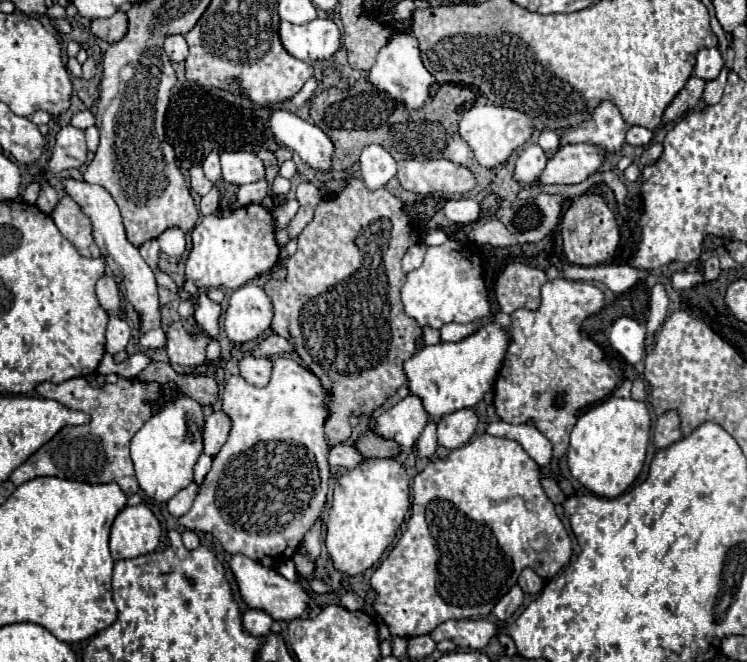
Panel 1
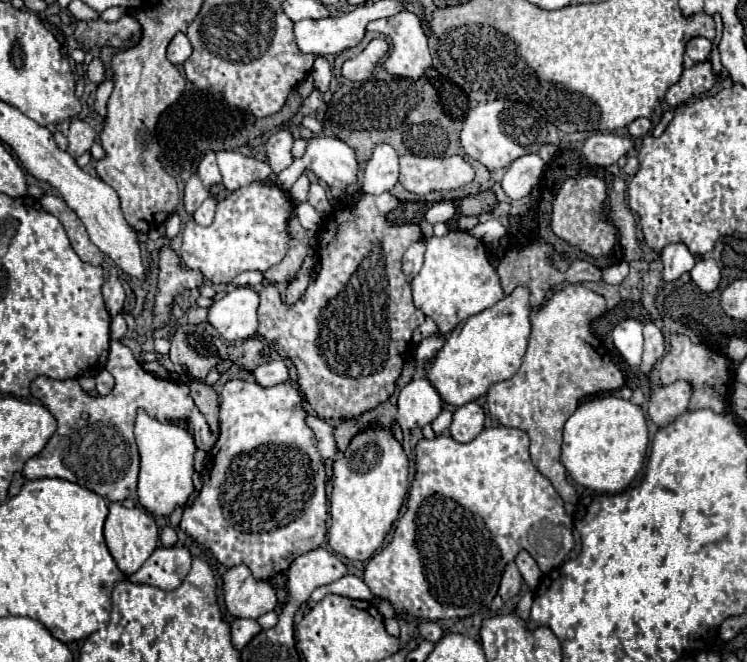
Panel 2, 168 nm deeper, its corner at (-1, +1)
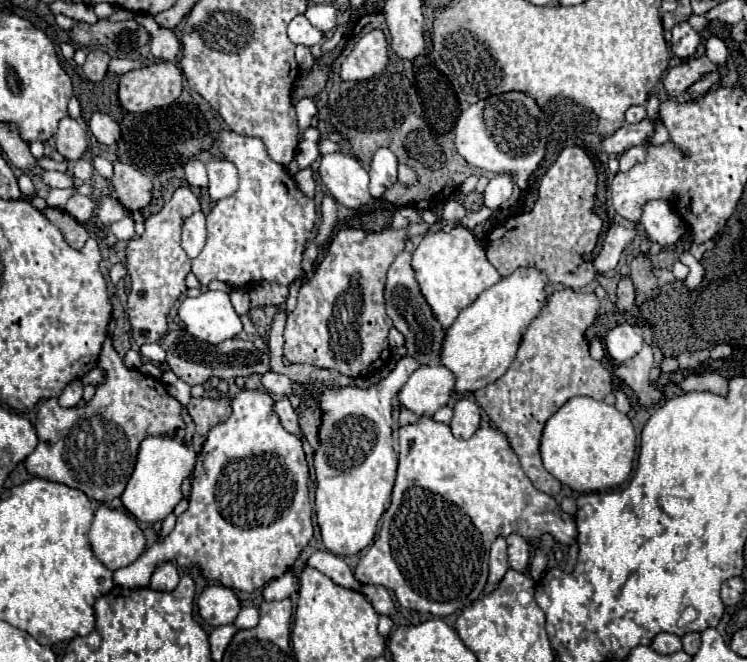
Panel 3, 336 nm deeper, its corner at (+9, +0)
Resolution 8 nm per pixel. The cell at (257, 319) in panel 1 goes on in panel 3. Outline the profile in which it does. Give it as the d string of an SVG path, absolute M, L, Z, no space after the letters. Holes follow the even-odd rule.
M204 290L198 298L186 298L178 316L192 336L208 344L220 344L242 332L242 320L226 292Z

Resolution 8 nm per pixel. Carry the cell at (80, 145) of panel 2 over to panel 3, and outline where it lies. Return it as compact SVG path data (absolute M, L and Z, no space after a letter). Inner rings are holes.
M62 118L60 120L60 126L58 126L54 140L56 140L56 150L66 160L78 160L88 146L86 130L74 118Z

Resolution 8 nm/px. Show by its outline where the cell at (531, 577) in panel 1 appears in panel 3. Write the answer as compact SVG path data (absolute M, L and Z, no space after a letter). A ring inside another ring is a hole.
M518 534L508 536L506 542L508 542L510 568L516 570L516 572L526 572L526 568L530 564L530 546L528 546L528 542Z

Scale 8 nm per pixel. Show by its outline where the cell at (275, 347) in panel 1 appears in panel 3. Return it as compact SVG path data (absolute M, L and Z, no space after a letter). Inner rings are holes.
M172 330L160 340L160 346L166 350L166 362L168 362L170 370L190 386L204 384L210 376L218 376L218 378L228 380L228 378L238 378L238 376L264 374L270 370L268 354L260 352L252 342L240 340L240 338L224 340L218 346L214 346L214 344L200 342L198 338L194 338L186 330Z

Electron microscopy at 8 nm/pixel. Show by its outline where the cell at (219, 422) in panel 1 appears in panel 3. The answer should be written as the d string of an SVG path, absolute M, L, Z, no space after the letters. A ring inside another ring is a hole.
M110 336L102 344L97 365L104 369L104 380L96 387L96 396L90 402L62 408L58 398L48 398L38 406L34 426L40 442L24 466L30 476L66 484L96 502L112 502L126 488L140 440L186 428L186 424L180 402L168 394L160 380L126 368Z

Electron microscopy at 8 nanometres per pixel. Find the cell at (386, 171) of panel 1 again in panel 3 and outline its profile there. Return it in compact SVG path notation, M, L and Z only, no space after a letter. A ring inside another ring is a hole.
M378 148L370 164L370 196L380 198L398 178L396 178L398 160L388 148Z

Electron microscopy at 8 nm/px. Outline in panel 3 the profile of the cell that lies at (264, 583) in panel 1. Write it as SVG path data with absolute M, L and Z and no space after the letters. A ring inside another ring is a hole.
M222 584L208 586L198 598L198 612L210 626L234 624L240 608L242 606L236 594Z

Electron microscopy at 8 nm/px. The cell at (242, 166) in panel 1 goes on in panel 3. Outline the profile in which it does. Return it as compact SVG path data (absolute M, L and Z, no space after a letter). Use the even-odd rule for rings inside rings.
M216 158L216 160L210 160L206 168L208 168L208 178L210 178L208 190L210 190L212 200L222 200L236 192L238 174L236 174L236 166L230 160Z

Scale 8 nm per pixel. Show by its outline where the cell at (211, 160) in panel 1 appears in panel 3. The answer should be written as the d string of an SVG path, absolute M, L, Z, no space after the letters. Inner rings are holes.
M198 158L190 160L190 162L184 166L184 170L186 170L186 180L188 180L190 186L194 186L194 188L206 188L206 186L208 186L206 166L204 166Z

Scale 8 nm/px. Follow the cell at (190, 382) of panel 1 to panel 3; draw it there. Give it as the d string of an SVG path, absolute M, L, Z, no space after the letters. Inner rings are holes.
M190 398L188 412L190 412L190 416L196 424L196 432L194 432L194 438L192 438L192 450L194 452L200 452L210 428L220 422L216 408L218 408L218 400L208 402L208 400L200 400L200 398Z

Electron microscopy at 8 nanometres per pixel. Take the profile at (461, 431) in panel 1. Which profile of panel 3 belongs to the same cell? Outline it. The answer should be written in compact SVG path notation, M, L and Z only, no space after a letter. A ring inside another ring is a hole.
M462 398L460 402L454 404L454 416L450 422L450 430L454 434L454 438L464 440L470 438L480 426L480 410L476 402L470 402L466 398Z

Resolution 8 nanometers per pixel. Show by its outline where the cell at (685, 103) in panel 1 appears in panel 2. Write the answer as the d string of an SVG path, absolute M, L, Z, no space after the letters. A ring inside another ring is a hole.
M706 61L706 63L696 63L694 67L690 69L684 69L680 81L668 89L666 93L666 103L670 107L676 107L680 103L686 103L688 99L692 97L698 97L700 93L706 93L710 91L714 85L716 85L718 77L712 69L712 63Z

